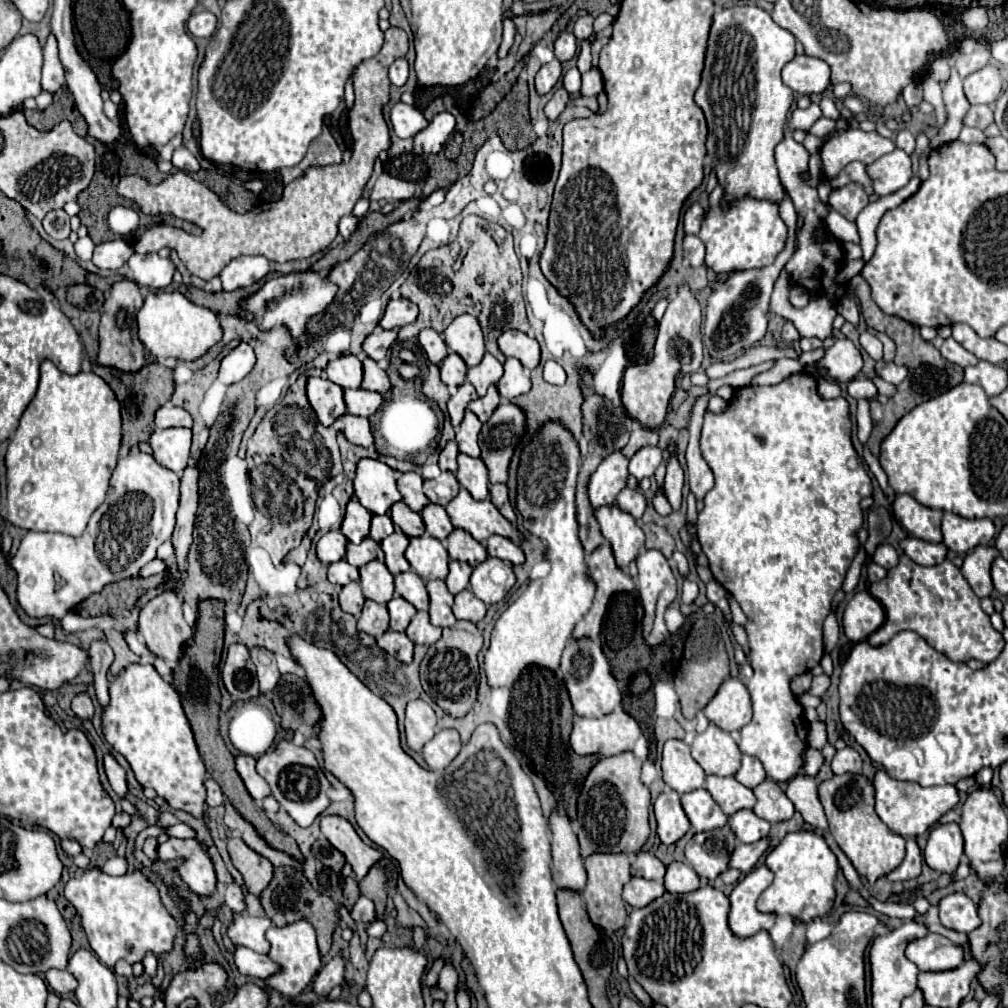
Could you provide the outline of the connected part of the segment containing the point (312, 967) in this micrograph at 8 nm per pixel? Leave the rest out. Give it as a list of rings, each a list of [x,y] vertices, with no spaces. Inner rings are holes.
[[[301,918],[293,924],[271,926],[267,930],[267,940],[271,942],[269,958],[281,966],[281,972],[269,976],[265,980],[265,984],[271,990],[281,992],[283,996],[299,996],[309,986],[313,976],[321,968],[321,956],[319,956],[319,950],[317,950],[317,936],[315,936],[313,924],[309,924],[309,920],[305,920],[305,918]]]

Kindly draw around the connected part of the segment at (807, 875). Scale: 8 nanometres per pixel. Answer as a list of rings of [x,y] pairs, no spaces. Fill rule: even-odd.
[[[799,830],[799,832],[787,834],[767,854],[765,864],[773,870],[775,880],[759,896],[757,908],[761,912],[791,914],[797,920],[809,922],[817,916],[823,916],[831,908],[831,904],[835,900],[833,882],[837,878],[839,864],[821,834],[817,834],[813,830]]]

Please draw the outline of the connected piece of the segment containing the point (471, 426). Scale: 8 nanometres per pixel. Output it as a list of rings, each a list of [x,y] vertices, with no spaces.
[[[467,410],[465,418],[463,418],[461,426],[459,426],[459,432],[457,432],[459,452],[463,452],[463,454],[467,454],[471,458],[479,458],[479,444],[477,444],[479,430],[481,430],[479,418],[471,410]]]

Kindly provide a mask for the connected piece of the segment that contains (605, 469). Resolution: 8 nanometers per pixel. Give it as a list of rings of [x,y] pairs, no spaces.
[[[623,450],[611,452],[609,456],[605,456],[605,460],[601,460],[597,472],[591,476],[589,482],[589,498],[593,508],[599,508],[603,504],[609,506],[615,502],[617,494],[627,486],[627,466],[629,458],[623,454]]]

